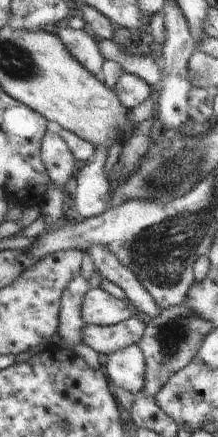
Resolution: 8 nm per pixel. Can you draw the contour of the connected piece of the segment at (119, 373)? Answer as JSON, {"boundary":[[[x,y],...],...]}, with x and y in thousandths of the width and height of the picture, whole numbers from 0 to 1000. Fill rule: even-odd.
{"boundary":[[[592,789],[500,808],[472,854],[509,876],[509,890],[564,886],[610,904],[638,899],[665,876],[665,817],[638,789]]]}

